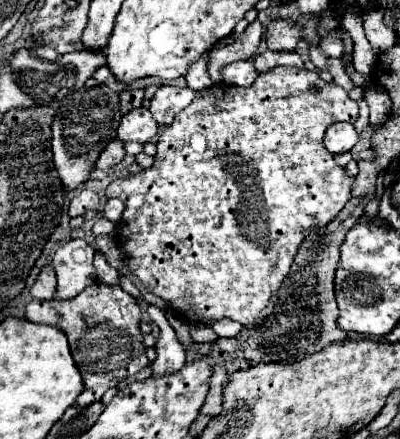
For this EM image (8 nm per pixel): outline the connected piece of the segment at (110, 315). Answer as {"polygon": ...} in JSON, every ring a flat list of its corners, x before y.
{"polygon":[[95,281,85,287,77,297,67,301,33,299,27,305,25,317,33,323,59,327,67,335,71,355,85,383,85,389,75,399,77,407,87,407,99,401,109,387,117,387,121,379,131,377,149,365,149,359,145,357,143,335,139,331,141,307,135,297,125,293,119,285,109,287]]}

